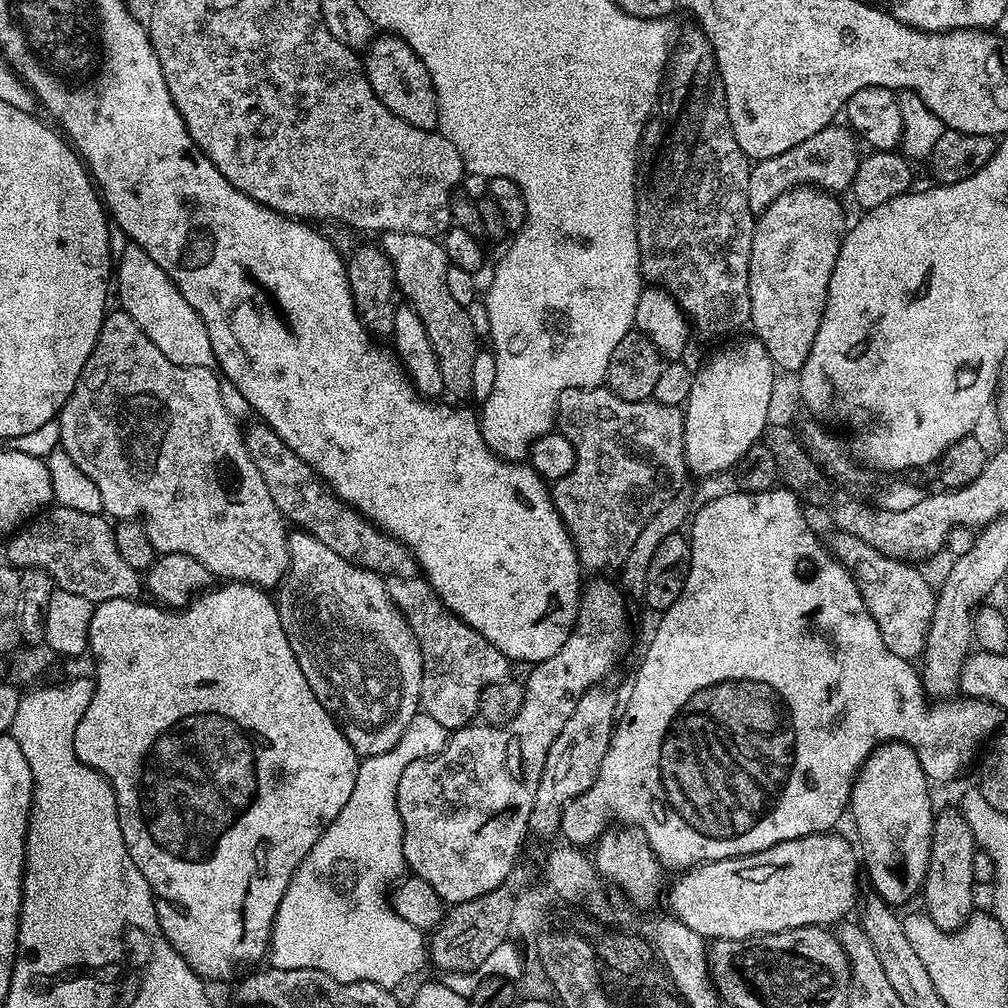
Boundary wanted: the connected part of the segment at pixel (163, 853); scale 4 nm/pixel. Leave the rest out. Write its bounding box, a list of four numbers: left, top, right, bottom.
[72,582,358,982]

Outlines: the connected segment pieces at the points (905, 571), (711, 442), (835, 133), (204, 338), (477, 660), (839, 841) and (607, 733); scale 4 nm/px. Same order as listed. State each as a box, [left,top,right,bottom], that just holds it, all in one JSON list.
[[826,530,937,662],[683,338,778,476],[748,122,862,213],[114,242,215,369],[386,575,509,730],[666,832,862,942],[528,686,617,837]]

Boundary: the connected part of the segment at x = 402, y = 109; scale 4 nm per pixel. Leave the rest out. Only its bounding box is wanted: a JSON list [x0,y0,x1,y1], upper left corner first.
[362,34,438,130]

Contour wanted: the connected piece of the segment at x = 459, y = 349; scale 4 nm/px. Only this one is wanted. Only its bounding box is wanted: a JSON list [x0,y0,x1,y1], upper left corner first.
[379,232,476,396]

